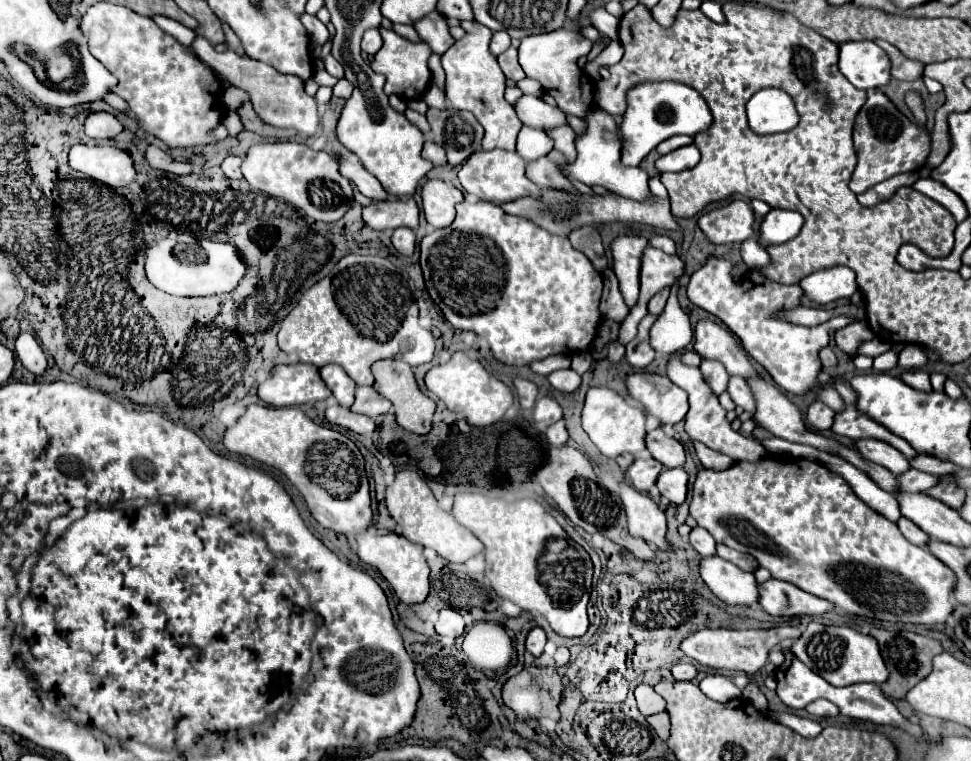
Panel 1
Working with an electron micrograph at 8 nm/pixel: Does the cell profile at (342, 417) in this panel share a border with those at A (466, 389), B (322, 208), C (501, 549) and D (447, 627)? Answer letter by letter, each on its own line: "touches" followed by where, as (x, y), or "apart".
A: apart
B: apart
C: apart
D: apart

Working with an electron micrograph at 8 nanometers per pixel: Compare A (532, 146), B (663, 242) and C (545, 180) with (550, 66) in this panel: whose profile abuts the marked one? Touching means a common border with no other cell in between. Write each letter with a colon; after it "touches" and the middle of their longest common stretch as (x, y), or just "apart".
A: apart
B: apart
C: apart

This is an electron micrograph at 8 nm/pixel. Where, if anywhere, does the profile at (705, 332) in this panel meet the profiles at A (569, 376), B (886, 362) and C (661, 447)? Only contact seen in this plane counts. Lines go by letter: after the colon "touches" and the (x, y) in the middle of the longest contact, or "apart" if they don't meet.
A: apart
B: apart
C: apart

